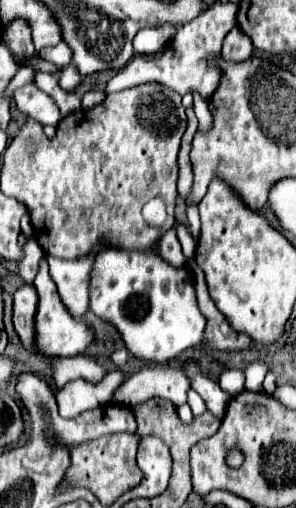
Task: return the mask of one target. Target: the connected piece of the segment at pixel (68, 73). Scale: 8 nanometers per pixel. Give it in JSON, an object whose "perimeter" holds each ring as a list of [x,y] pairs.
{"perimeter":[[[68,64],[68,66],[64,66],[64,68],[60,70],[58,80],[60,80],[60,88],[62,88],[62,90],[66,90],[66,92],[74,92],[74,90],[82,84],[84,78],[78,74],[76,64]]]}

